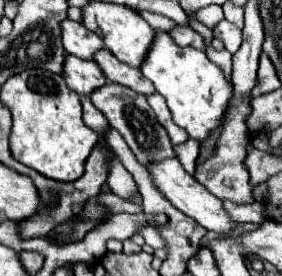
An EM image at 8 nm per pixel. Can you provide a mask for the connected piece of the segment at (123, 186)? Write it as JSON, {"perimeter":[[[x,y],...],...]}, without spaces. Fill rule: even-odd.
{"perimeter":[[[113,157],[107,185],[109,185],[111,193],[115,193],[117,197],[121,197],[125,201],[129,201],[129,197],[133,199],[137,195],[137,185],[135,185],[131,173],[121,165],[121,161],[117,157]]]}

